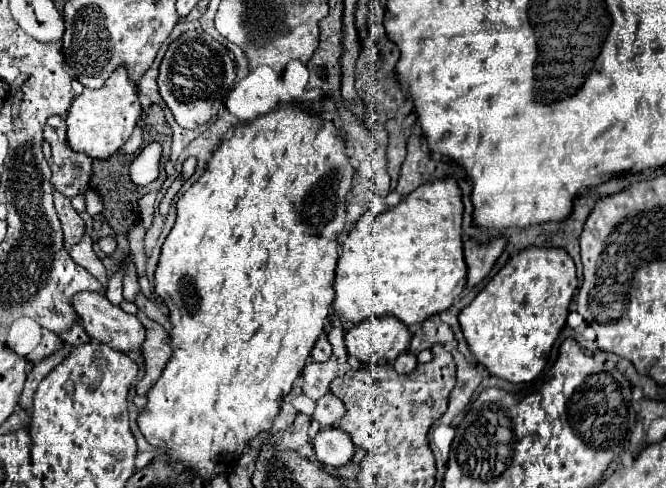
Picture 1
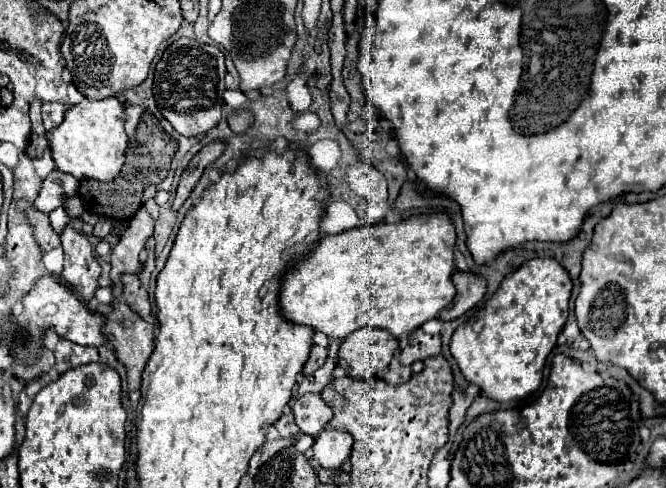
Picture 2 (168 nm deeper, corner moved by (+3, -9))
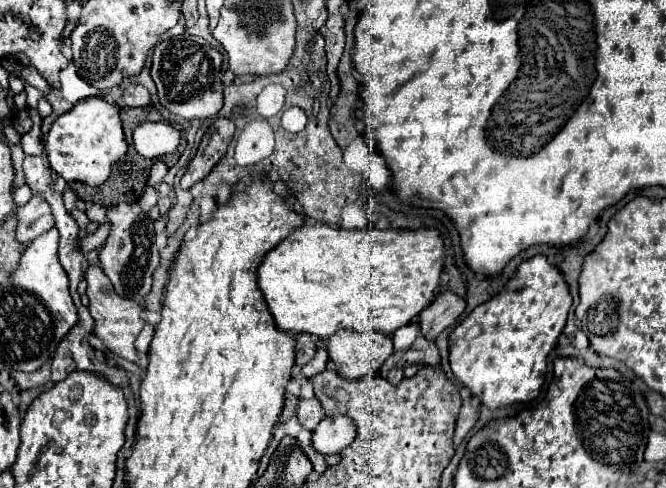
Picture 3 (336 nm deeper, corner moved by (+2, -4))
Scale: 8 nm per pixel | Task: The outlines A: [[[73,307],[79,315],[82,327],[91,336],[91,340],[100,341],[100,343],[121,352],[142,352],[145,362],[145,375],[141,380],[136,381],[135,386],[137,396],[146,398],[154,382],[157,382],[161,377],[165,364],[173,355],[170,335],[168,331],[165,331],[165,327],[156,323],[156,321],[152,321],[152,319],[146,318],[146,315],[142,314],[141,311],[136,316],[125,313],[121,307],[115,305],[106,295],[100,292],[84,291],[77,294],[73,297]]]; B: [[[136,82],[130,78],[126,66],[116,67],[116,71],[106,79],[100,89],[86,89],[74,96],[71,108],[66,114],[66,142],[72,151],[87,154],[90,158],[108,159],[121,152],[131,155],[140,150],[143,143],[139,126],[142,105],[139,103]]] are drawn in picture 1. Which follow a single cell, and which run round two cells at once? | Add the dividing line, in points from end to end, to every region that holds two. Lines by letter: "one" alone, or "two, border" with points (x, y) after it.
A: two, border (135, 316), (144, 326), (145, 330), (145, 336), (141, 343), (142, 351)
B: two, border (138, 124), (126, 139), (120, 151)

